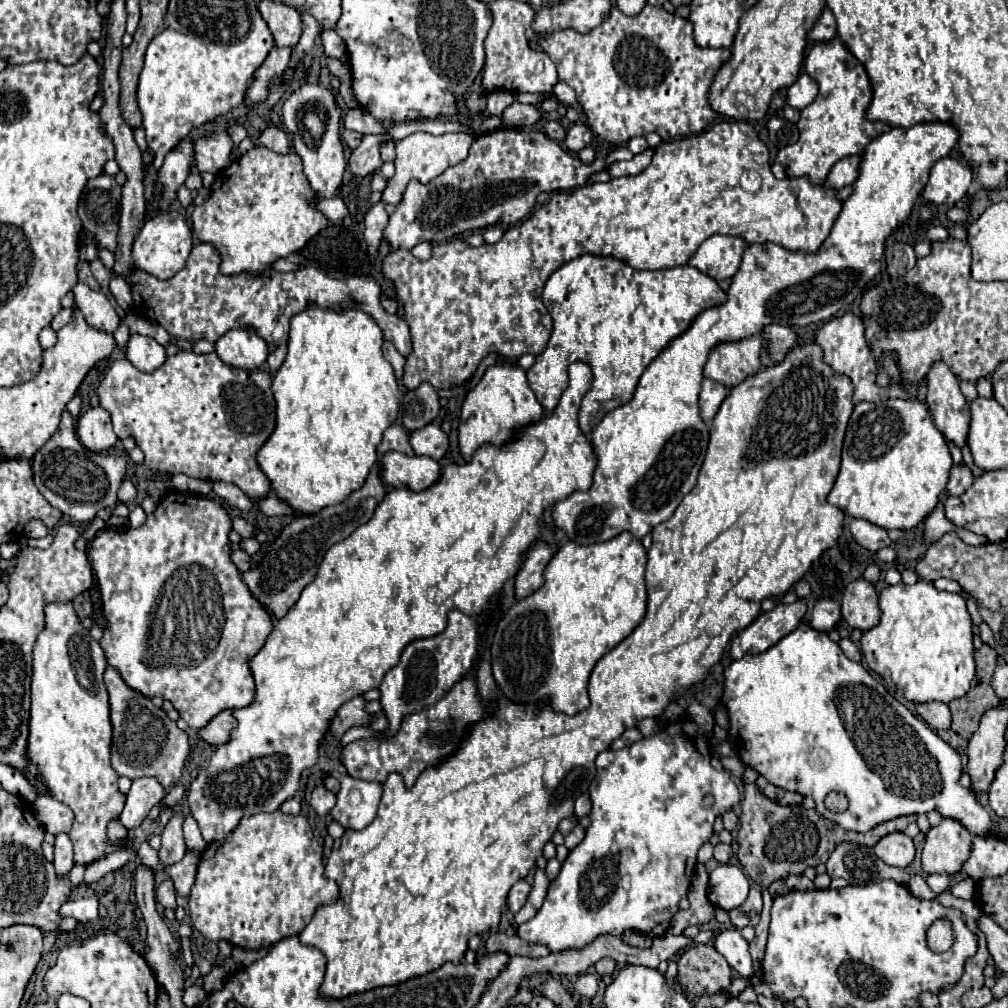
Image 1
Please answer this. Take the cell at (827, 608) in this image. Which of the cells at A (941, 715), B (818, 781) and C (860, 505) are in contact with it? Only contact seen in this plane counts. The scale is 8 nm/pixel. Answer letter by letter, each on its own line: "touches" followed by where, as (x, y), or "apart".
A: apart
B: touches (814, 628)
C: apart

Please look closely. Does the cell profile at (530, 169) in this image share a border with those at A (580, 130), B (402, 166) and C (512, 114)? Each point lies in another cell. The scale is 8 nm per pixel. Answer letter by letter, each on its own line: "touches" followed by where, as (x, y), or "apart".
A: touches (568, 150)
B: touches (437, 175)
C: touches (513, 127)

